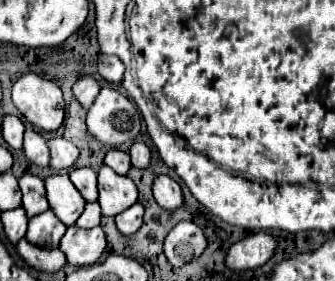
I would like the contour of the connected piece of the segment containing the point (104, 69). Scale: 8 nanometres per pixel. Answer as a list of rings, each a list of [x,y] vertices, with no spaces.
[[[102,54],[98,60],[98,72],[100,76],[110,82],[110,84],[120,84],[122,74],[124,74],[124,64],[116,56],[106,56]]]

